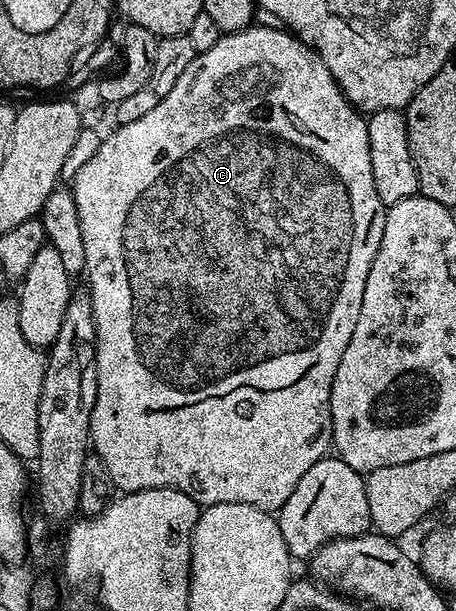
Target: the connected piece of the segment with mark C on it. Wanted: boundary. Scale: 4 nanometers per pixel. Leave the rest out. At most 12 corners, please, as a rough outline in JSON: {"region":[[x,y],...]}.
{"region":[[283,27],[73,174],[116,490],[277,511],[387,209]]}

